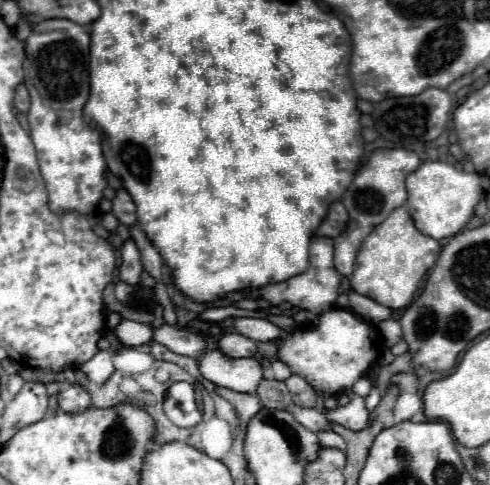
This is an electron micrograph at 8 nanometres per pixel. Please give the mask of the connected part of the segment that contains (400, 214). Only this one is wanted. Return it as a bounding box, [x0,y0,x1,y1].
[350,206,440,310]

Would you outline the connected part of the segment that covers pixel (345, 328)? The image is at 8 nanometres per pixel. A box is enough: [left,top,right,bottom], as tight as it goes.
[278,308,380,396]

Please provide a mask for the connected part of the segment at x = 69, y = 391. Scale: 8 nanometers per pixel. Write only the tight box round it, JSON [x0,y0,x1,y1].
[58,386,90,412]

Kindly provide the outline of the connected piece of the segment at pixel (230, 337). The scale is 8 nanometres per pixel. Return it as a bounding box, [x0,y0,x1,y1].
[218,332,256,358]

